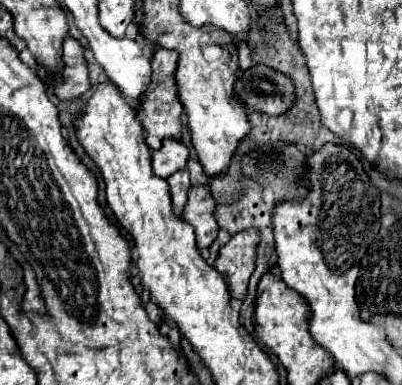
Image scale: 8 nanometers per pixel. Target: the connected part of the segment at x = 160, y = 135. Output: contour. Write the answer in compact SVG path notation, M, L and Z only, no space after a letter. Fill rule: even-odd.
M165 48L155 50L155 54L151 58L151 68L153 68L151 82L149 82L145 94L141 96L141 106L137 108L137 116L141 120L141 126L147 132L145 142L151 150L157 150L161 146L161 140L165 140L165 138L179 138L179 132L181 132L183 106L177 98L175 80L173 80L175 64L177 64L177 52L175 50L165 50Z

